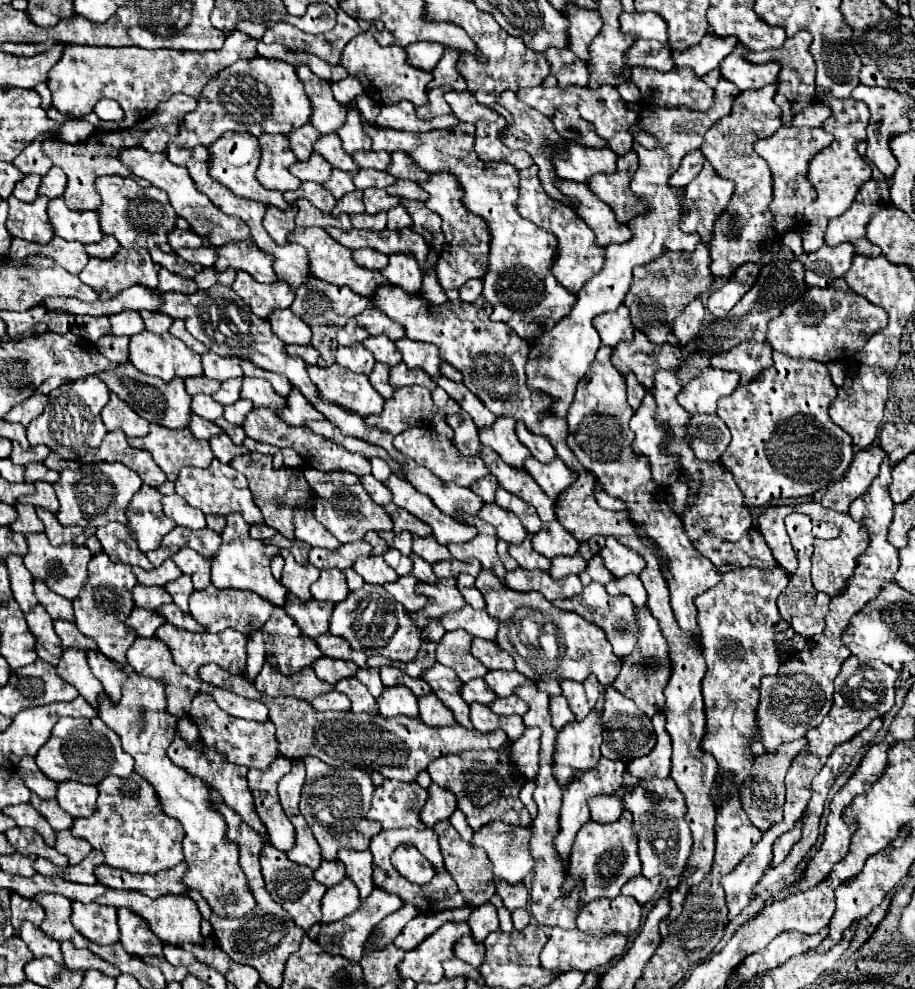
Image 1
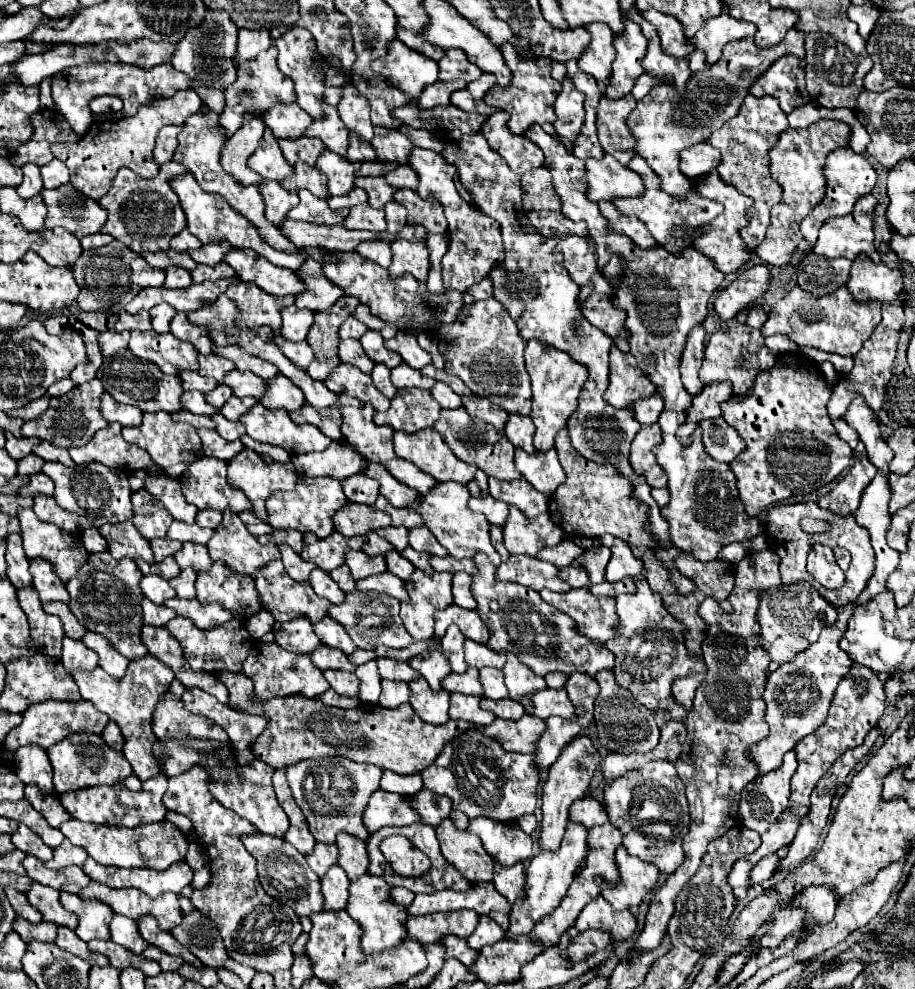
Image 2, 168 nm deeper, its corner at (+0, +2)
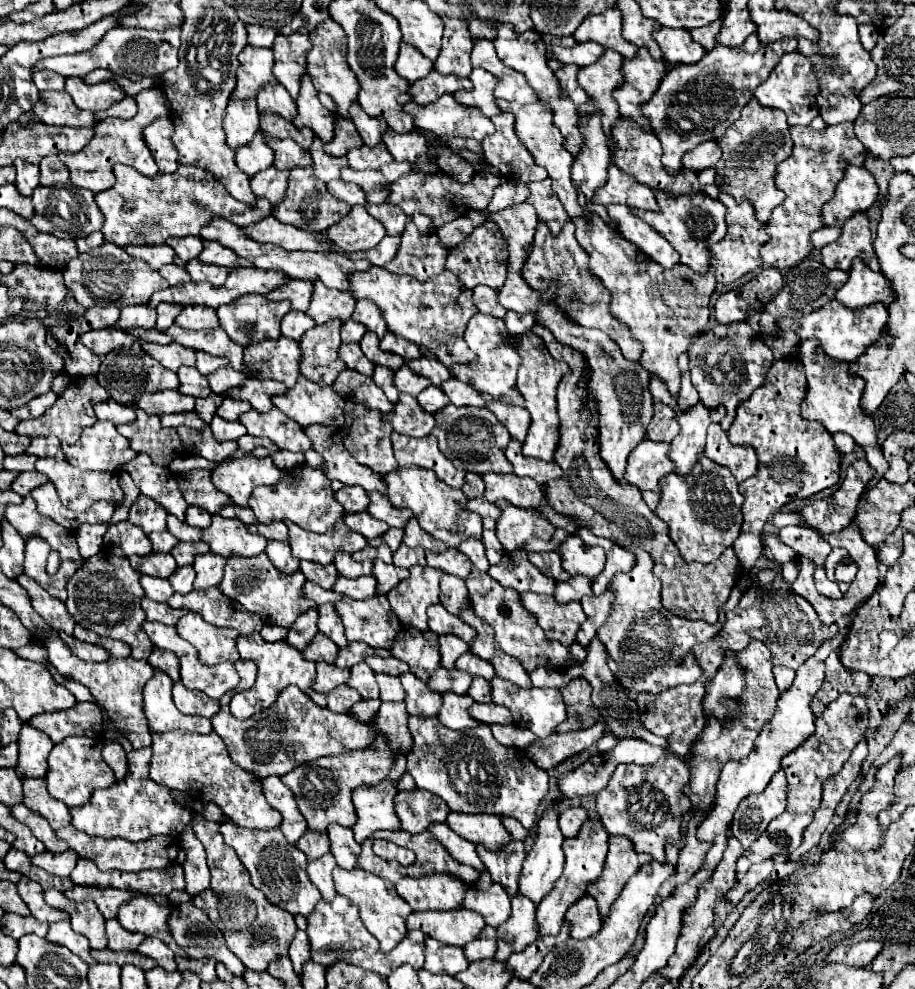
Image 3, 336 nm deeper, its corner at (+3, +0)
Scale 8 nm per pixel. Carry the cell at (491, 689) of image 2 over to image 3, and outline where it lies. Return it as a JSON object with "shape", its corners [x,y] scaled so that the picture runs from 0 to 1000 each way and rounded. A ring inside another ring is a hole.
{"shape":[[[518,685],[516,687],[516,693],[511,697],[511,703],[520,711],[536,711],[538,709],[538,705],[533,703],[533,689],[531,687],[525,687],[525,685]]]}

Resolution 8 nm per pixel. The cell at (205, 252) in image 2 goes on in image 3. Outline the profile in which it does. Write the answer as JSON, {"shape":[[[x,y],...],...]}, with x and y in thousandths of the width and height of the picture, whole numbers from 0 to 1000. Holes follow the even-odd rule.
{"shape":[[[223,244],[223,254],[216,258],[221,266],[232,266],[232,268],[240,268],[240,270],[249,270],[249,272],[258,272],[258,270],[278,270],[275,266],[271,266],[269,262],[262,262],[254,252],[236,246],[236,244]]]}

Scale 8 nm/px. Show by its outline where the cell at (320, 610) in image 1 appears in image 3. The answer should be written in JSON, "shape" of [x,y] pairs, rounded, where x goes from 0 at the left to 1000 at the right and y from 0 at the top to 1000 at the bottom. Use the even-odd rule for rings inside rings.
{"shape":[[[284,559],[280,563],[251,561],[245,571],[245,585],[240,589],[240,598],[245,598],[249,606],[256,606],[258,610],[267,612],[271,618],[284,622],[284,626],[289,626],[291,632],[299,630],[299,632],[317,634],[328,620],[345,614],[345,610],[341,610],[339,606],[332,606],[330,602],[332,589],[334,585],[332,581],[328,581],[328,577],[319,581],[304,577],[291,559]]]}

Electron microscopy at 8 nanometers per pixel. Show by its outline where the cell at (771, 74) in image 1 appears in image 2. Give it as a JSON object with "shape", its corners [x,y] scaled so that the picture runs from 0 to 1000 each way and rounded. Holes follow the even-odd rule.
{"shape":[[[858,56],[847,62],[834,76],[823,82],[819,92],[825,98],[845,96],[851,100],[851,106],[858,114],[864,114],[869,108],[886,102],[880,90],[878,64],[867,56]]]}

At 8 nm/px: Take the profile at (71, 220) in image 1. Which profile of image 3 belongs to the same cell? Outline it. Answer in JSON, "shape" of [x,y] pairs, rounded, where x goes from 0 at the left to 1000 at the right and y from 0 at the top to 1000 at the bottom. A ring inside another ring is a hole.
{"shape":[[[39,189],[35,195],[37,219],[33,221],[39,232],[48,236],[57,236],[68,242],[87,242],[107,234],[114,225],[109,211],[105,209],[103,195],[85,189]]]}

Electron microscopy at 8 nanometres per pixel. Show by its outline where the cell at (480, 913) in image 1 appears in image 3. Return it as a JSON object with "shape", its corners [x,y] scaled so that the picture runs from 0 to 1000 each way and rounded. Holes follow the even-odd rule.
{"shape":[[[529,937],[525,947],[507,958],[507,966],[514,974],[527,972],[527,970],[538,970],[540,964],[542,964],[542,939],[538,939],[538,937]]]}

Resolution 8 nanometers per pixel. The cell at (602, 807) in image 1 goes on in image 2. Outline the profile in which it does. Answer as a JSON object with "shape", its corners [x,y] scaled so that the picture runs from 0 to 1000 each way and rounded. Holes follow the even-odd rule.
{"shape":[[[637,806],[637,808],[633,808],[624,814],[622,828],[628,830],[628,832],[637,832],[642,838],[646,838],[648,834],[663,832],[666,824],[663,824],[659,812],[655,812],[648,806]]]}

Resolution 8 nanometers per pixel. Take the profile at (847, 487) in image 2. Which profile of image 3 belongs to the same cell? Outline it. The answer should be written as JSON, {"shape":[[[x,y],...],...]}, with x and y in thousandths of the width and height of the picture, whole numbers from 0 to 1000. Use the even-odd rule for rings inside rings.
{"shape":[[[936,464],[925,474],[925,482],[922,482],[920,490],[916,492],[916,496],[911,501],[885,509],[872,521],[868,521],[868,519],[848,519],[846,525],[844,525],[846,527],[846,533],[848,535],[855,535],[859,531],[877,531],[877,527],[879,527],[879,531],[890,533],[896,539],[916,539],[916,537],[920,537],[922,533],[927,533],[931,529],[931,525],[936,521],[936,509],[938,509],[940,501],[946,496],[946,492],[949,492],[949,488],[951,488],[953,482],[955,482],[955,474],[949,470],[949,466],[946,464]]]}

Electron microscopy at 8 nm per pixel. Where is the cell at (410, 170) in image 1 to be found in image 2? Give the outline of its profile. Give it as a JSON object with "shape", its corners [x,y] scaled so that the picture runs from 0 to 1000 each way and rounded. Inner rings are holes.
{"shape":[[[427,132],[421,139],[408,139],[405,147],[410,147],[410,153],[414,155],[414,163],[427,163],[427,165],[434,163],[436,167],[447,165],[449,153],[454,149],[443,137],[434,132]]]}

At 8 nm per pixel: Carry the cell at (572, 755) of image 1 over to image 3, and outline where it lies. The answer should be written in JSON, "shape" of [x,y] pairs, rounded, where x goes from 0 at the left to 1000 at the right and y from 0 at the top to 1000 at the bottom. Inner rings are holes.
{"shape":[[[603,814],[603,816],[597,818],[595,826],[588,832],[588,846],[584,850],[581,860],[577,862],[577,867],[573,871],[570,885],[568,885],[568,891],[566,891],[566,905],[581,909],[584,915],[588,915],[599,905],[599,901],[603,901],[605,891],[614,885],[614,879],[616,879],[614,850],[616,850],[616,846],[614,846],[612,836],[610,836],[610,816]]]}

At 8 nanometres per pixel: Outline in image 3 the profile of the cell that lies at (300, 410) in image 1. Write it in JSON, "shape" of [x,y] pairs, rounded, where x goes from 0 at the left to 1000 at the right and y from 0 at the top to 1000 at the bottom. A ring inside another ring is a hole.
{"shape":[[[269,383],[264,389],[251,393],[247,401],[260,403],[260,405],[271,405],[275,412],[284,418],[291,418],[297,414],[297,401],[308,399],[313,395],[310,387],[302,385],[286,385],[286,383]]]}

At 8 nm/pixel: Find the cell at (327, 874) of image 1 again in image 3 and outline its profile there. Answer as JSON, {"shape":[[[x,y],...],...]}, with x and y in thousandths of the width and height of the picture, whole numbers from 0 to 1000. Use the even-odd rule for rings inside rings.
{"shape":[[[334,838],[334,842],[326,848],[326,858],[334,862],[334,867],[341,871],[341,869],[348,869],[352,867],[354,862],[361,860],[358,856],[358,844],[354,840],[341,840],[341,838]]]}

